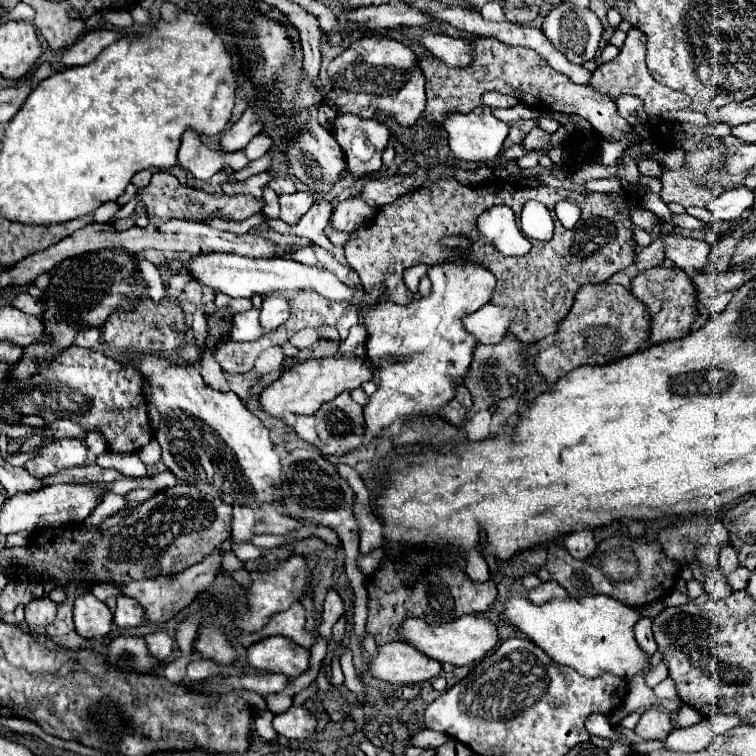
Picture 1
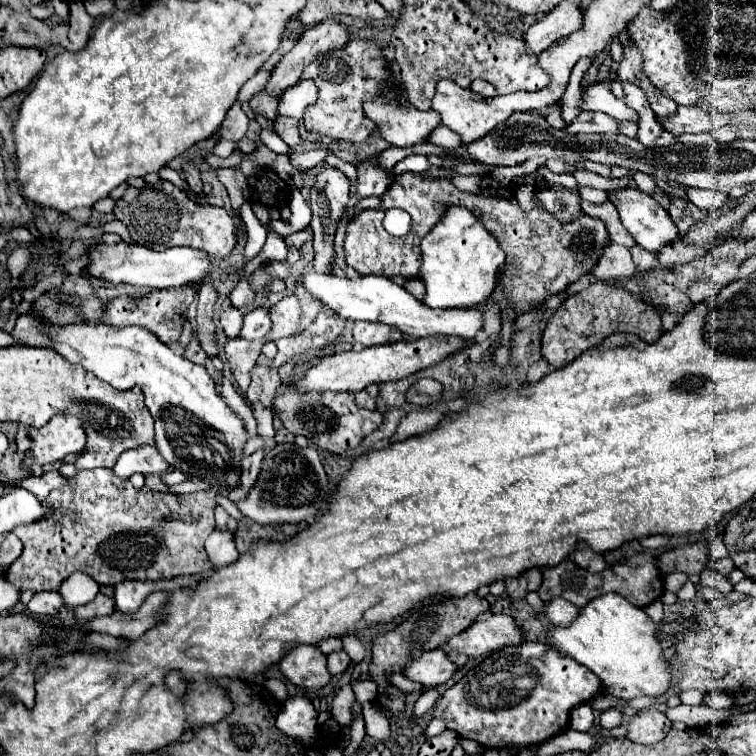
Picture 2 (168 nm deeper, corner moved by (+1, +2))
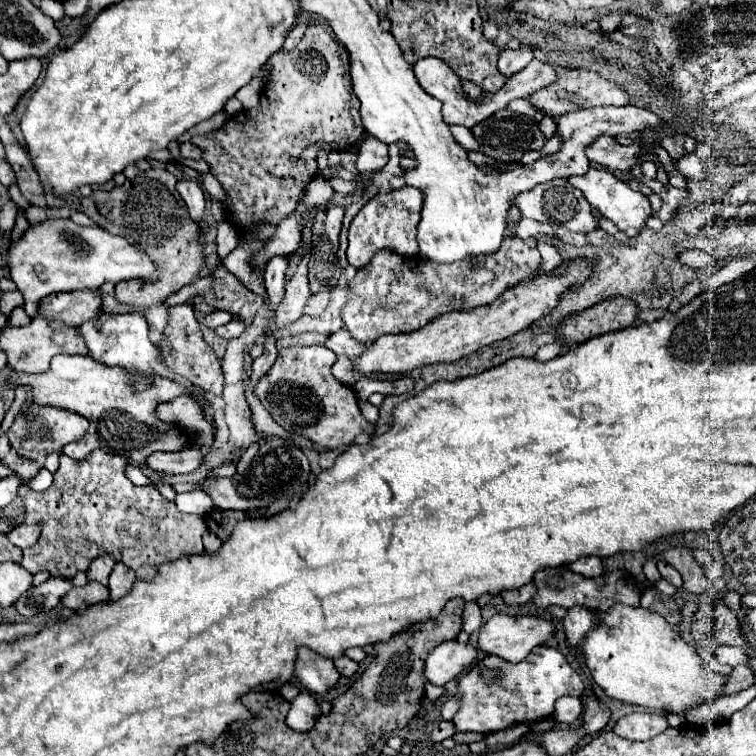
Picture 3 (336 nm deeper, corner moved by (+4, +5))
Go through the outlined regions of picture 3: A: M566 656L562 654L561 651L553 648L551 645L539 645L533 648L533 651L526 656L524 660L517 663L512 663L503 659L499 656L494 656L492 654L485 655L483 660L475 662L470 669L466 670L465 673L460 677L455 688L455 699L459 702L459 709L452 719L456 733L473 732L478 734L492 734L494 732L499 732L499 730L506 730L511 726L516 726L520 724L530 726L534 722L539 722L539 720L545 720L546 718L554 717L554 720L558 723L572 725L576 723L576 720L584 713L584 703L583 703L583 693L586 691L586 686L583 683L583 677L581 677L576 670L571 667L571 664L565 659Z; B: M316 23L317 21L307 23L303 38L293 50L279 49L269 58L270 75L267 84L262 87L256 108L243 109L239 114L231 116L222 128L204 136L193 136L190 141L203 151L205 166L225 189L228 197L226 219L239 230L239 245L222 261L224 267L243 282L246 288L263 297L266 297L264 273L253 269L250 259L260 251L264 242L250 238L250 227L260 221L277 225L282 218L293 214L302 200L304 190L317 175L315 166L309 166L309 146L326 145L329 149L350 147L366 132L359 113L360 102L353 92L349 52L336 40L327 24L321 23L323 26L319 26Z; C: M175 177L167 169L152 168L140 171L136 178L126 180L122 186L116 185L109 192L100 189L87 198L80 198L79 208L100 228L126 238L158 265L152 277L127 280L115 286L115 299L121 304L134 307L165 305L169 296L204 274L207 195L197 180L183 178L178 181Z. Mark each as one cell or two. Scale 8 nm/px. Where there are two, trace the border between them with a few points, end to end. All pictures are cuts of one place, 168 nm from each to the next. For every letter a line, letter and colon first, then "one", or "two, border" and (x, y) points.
A: two, border (581, 698), (573, 695), (561, 696), (554, 704), (554, 716)
B: one
C: two, border (178, 181), (175, 185), (176, 191), (186, 205), (190, 216), (203, 228)

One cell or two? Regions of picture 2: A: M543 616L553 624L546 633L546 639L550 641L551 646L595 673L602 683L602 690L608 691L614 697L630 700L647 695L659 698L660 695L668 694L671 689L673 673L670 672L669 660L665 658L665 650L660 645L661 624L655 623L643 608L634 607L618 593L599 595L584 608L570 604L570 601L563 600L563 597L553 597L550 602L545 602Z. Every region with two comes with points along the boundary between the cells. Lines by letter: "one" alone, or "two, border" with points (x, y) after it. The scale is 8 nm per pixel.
A: two, border (581, 608), (578, 616), (569, 624), (553, 626)

